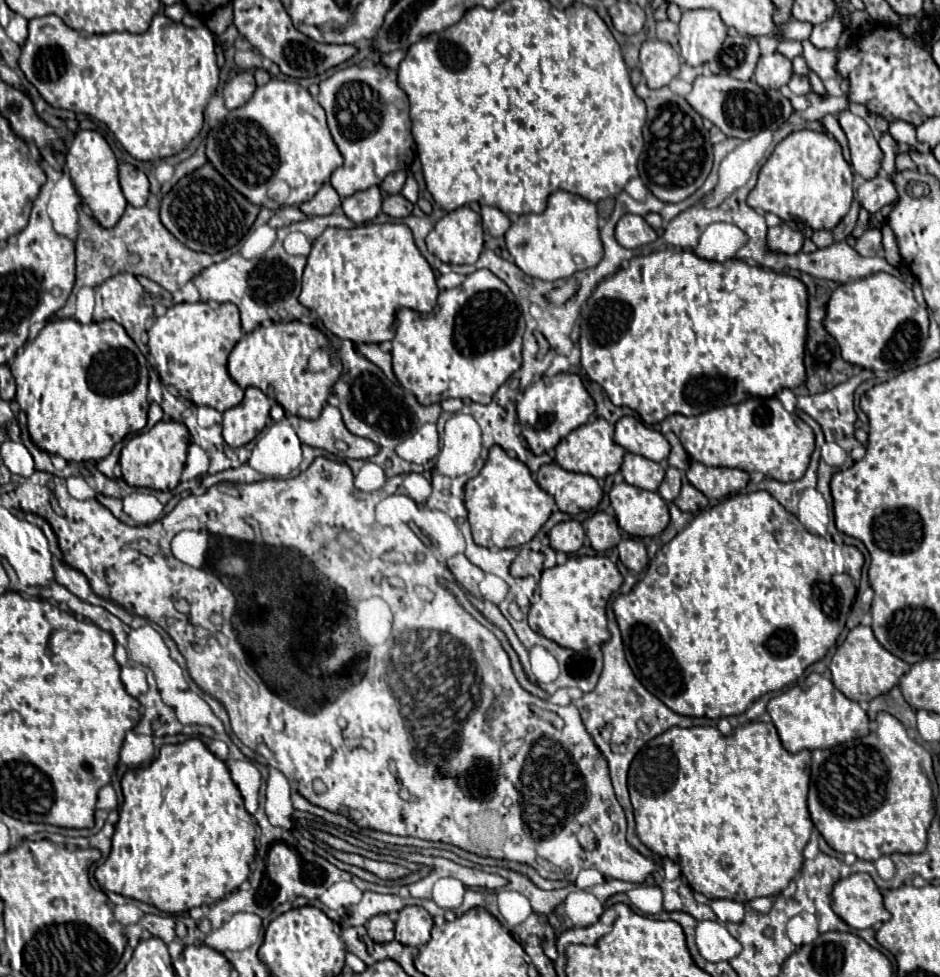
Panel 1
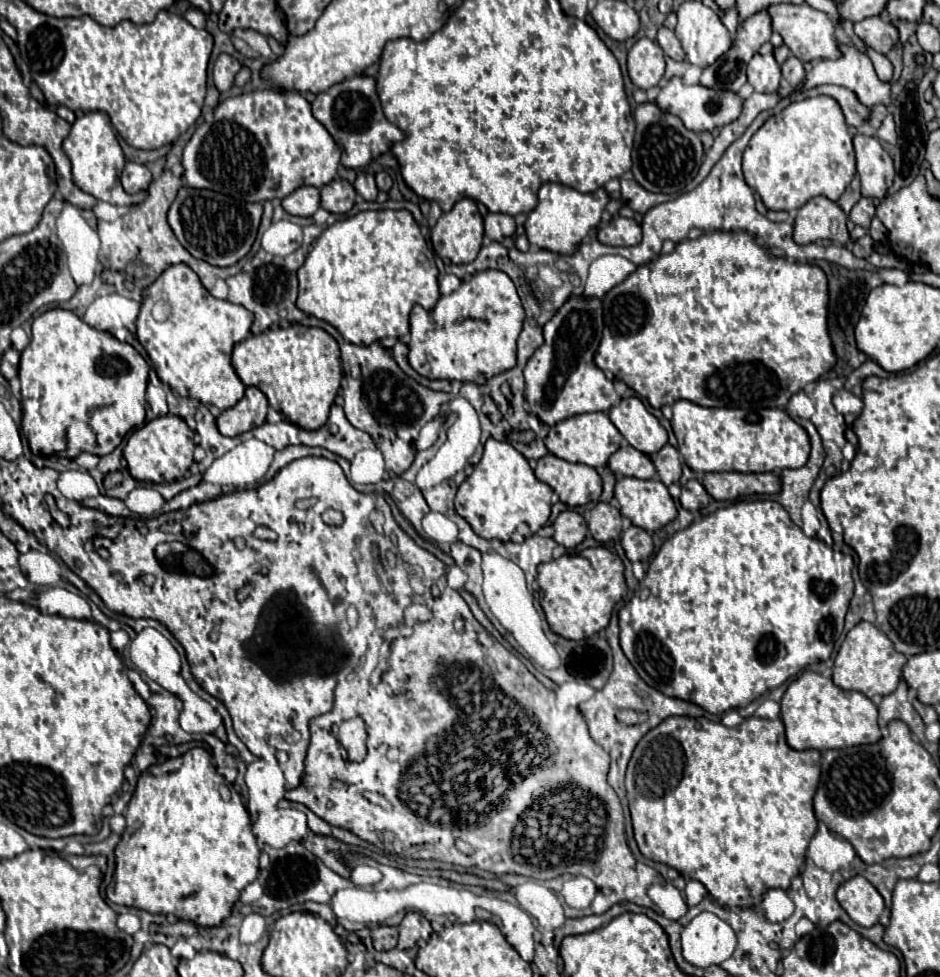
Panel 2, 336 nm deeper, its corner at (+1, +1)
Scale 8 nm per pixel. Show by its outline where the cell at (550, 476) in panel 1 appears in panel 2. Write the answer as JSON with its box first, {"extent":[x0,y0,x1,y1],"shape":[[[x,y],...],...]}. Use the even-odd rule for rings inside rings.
{"extent":[535,454,601,508],"shape":[[[553,454],[537,460],[535,476],[557,492],[559,500],[571,508],[597,502],[601,496],[601,476],[585,464],[571,464]]]}

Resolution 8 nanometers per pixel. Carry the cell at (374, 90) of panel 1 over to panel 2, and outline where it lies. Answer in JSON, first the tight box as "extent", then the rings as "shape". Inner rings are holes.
{"extent":[313,76,407,168],"shape":[[[353,76],[343,82],[333,84],[329,90],[319,92],[313,102],[313,116],[327,128],[333,140],[341,146],[343,158],[341,164],[345,168],[365,168],[381,154],[391,152],[393,144],[401,142],[407,134],[393,126],[381,108],[381,100],[377,94],[377,80],[373,76]]]}

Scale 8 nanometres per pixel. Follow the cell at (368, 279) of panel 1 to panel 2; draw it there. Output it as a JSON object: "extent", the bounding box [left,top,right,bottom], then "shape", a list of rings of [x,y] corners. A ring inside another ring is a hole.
{"extent":[297,210,439,344],"shape":[[[375,210],[359,212],[353,218],[345,218],[327,226],[313,242],[305,264],[299,268],[299,298],[297,306],[319,320],[329,322],[339,334],[353,344],[371,344],[385,336],[409,334],[409,312],[413,304],[421,304],[431,310],[439,300],[435,254],[427,246],[417,222],[409,210]]]}

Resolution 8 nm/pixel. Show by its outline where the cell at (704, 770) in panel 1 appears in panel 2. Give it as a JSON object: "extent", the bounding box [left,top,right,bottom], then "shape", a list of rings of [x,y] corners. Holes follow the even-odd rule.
{"extent":[625,716,821,908],"shape":[[[687,716],[667,718],[657,728],[649,730],[641,738],[641,742],[637,744],[637,748],[629,760],[629,768],[627,768],[625,786],[627,786],[627,798],[629,798],[629,810],[631,810],[631,818],[633,818],[633,830],[635,830],[637,846],[645,858],[655,860],[655,862],[663,862],[663,864],[675,868],[681,876],[687,876],[691,880],[699,880],[717,904],[721,904],[725,908],[755,906],[761,900],[763,892],[767,892],[771,888],[787,890],[791,886],[791,880],[799,874],[801,866],[805,864],[805,852],[807,852],[809,840],[817,832],[817,818],[813,814],[813,794],[817,790],[819,774],[821,774],[819,760],[821,760],[819,750],[799,752],[799,750],[789,748],[787,740],[785,740],[783,722],[779,718],[763,720],[763,718],[751,716],[751,718],[745,718],[735,728],[727,728],[721,722],[711,722],[707,718],[687,718]]]}

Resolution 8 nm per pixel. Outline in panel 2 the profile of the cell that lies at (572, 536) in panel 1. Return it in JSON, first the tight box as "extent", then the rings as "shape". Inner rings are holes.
{"extent":[553,510,587,548],"shape":[[[565,510],[557,516],[557,520],[553,522],[555,534],[553,540],[565,548],[575,548],[583,542],[585,532],[587,532],[587,524],[583,520],[583,516],[575,510]]]}

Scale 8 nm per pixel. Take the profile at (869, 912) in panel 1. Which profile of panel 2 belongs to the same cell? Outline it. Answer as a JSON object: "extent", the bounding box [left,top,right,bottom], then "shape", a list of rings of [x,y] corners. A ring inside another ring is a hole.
{"extent":[837,876,885,928],"shape":[[[853,876],[841,884],[837,890],[837,902],[855,924],[865,928],[877,924],[885,908],[881,894],[863,876]]]}

